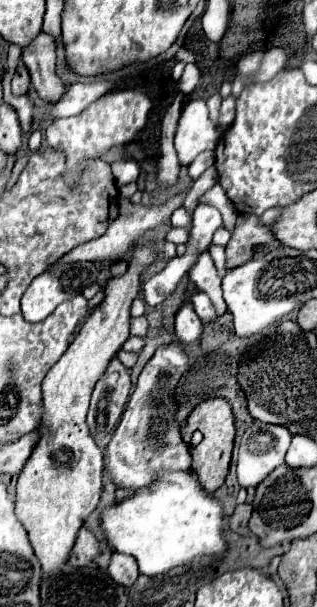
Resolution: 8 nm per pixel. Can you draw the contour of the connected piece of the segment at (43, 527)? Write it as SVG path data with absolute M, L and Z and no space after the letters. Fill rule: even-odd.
M140 246L128 266L128 272L110 278L106 296L100 306L92 310L76 340L68 346L56 366L52 366L42 382L43 416L42 438L18 478L16 516L24 524L30 544L42 564L44 574L58 572L68 564L78 530L94 512L102 494L102 450L86 426L86 412L96 380L106 370L110 358L122 348L130 336L130 302L138 296L140 274L156 260L152 246Z

